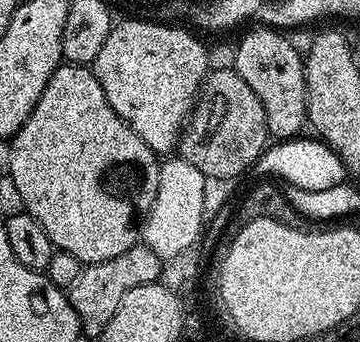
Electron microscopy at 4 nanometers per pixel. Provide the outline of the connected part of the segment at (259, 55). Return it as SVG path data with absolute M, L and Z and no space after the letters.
M254 26L246 30L241 40L237 43L237 52L233 55L232 70L236 71L247 85L255 92L255 97L263 105L263 113L267 117L270 136L274 140L290 140L302 134L301 126L304 128L307 123L307 100L305 97L305 65L302 52L297 52L297 47L289 39L284 39L280 30L272 27Z

